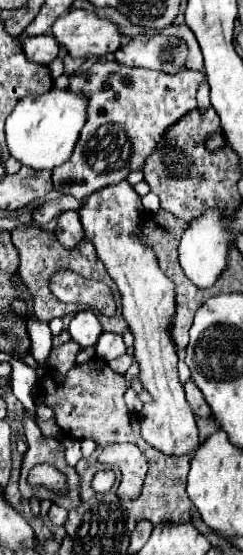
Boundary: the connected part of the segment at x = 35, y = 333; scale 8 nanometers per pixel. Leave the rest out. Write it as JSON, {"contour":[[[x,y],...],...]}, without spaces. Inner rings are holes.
{"contour":[[[29,317],[27,333],[29,333],[29,339],[31,339],[31,355],[33,355],[33,359],[41,367],[47,367],[47,359],[49,359],[49,353],[51,353],[51,341],[53,341],[49,325],[47,323],[37,323],[37,319]]]}

